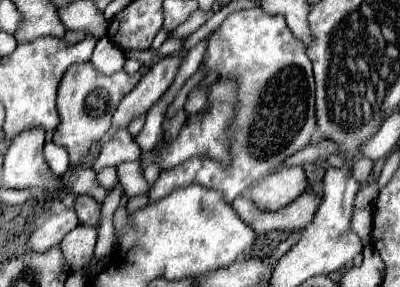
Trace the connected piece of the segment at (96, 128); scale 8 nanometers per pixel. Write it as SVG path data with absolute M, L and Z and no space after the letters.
M79 63L79 65L71 65L71 67L67 69L67 73L63 75L63 79L61 79L61 83L59 83L59 91L57 91L57 111L59 111L61 123L59 123L59 127L55 129L53 143L67 149L67 153L69 153L69 165L71 165L71 167L75 167L75 169L77 169L77 167L87 169L87 167L93 165L93 161L83 161L83 159L89 155L91 147L93 147L97 141L101 141L101 137L107 133L107 127L111 125L111 113L107 113L107 115L103 115L103 117L89 117L89 115L85 113L85 107L83 107L85 97L87 97L93 89L97 89L97 87L107 89L107 91L109 91L109 97L111 97L111 111L113 111L113 109L117 109L117 105L121 103L121 99L137 85L137 79L139 79L139 77L141 77L141 73L127 75L125 71L119 71L119 73L115 73L115 75L103 75L101 71L97 71L97 69L93 67L93 63Z

